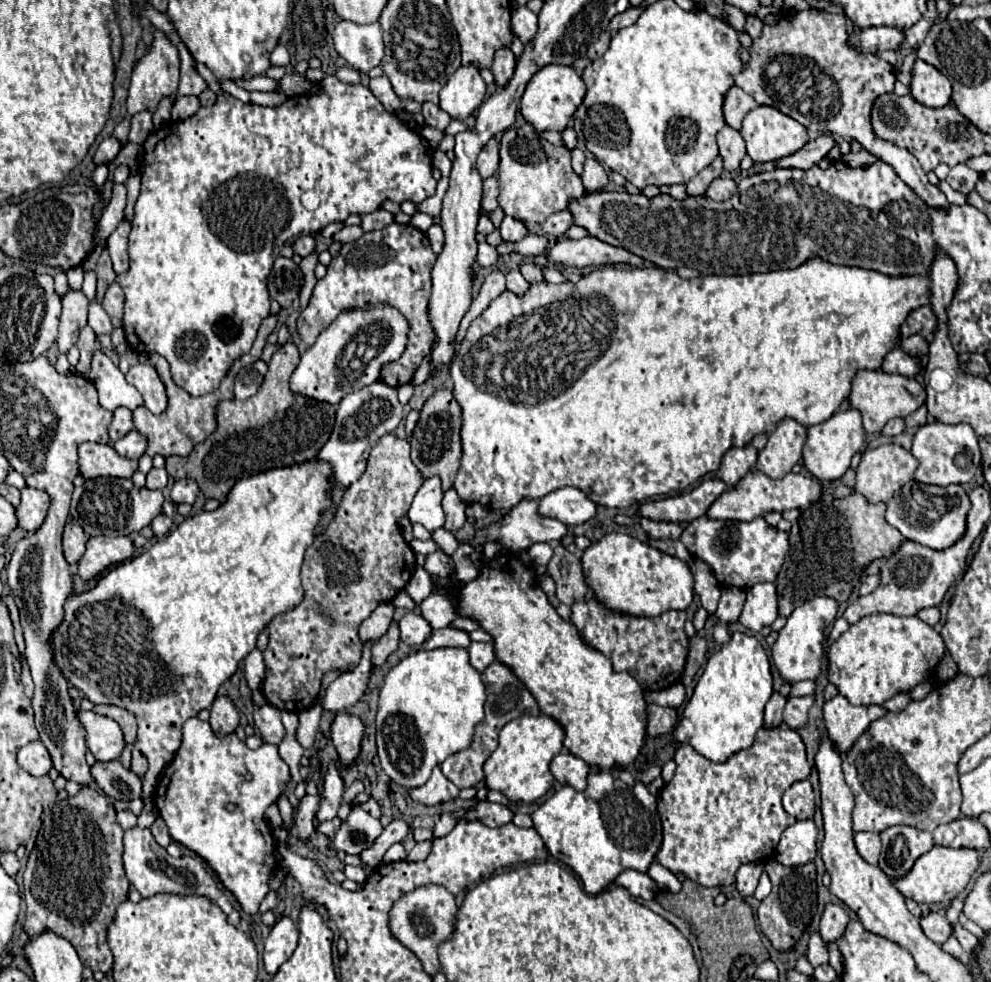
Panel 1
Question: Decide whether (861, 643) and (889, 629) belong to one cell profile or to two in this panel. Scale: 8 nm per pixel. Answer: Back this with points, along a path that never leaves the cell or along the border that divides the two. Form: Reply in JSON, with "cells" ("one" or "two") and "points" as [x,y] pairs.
{"cells":"one","points":[[874,635]]}

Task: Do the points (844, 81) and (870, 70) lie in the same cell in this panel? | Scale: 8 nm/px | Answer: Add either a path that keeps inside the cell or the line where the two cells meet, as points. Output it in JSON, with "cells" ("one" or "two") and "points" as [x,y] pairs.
{"cells":"one","points":[[858,82]]}

